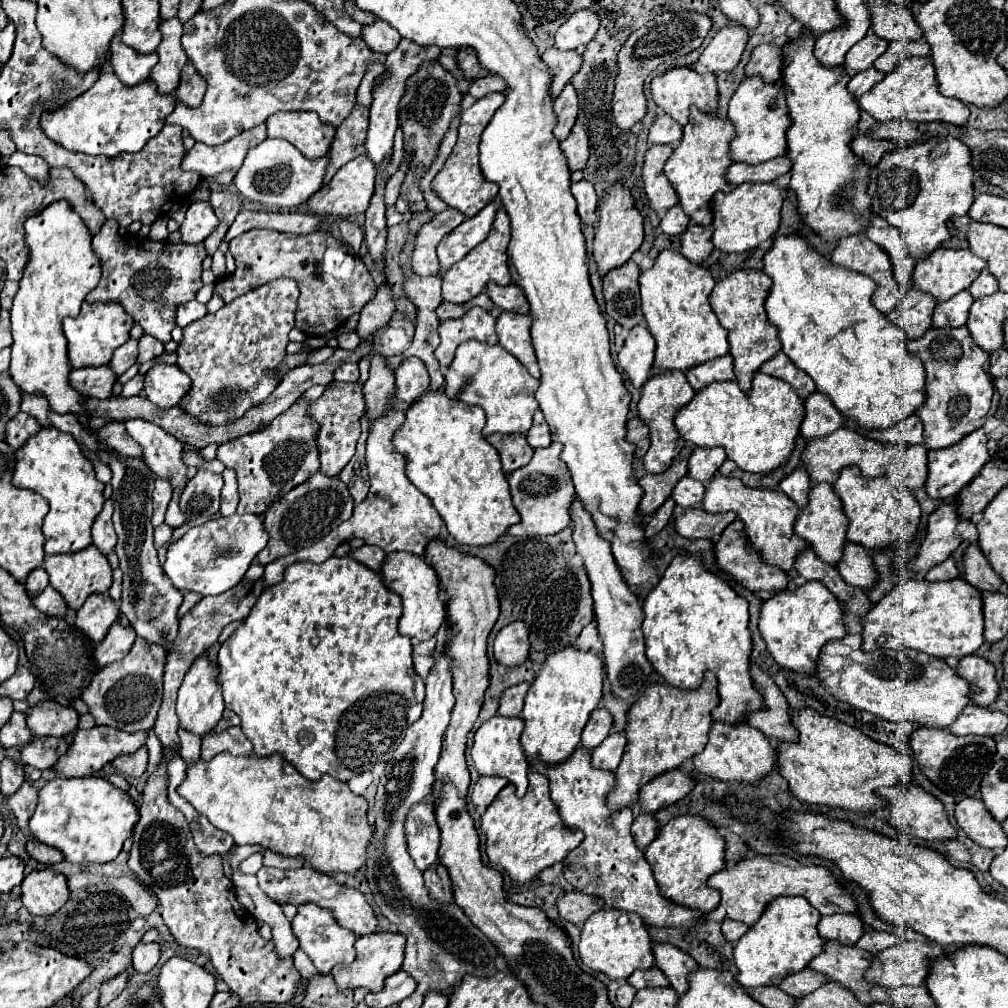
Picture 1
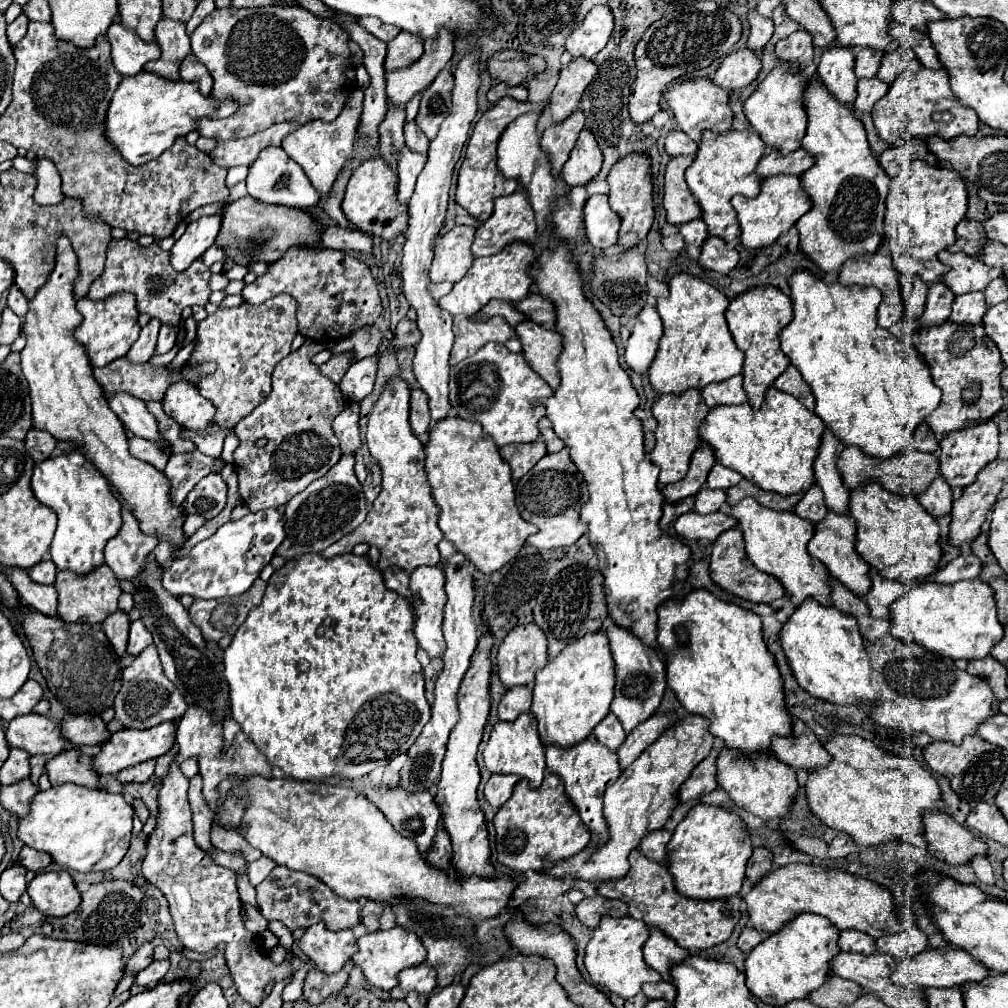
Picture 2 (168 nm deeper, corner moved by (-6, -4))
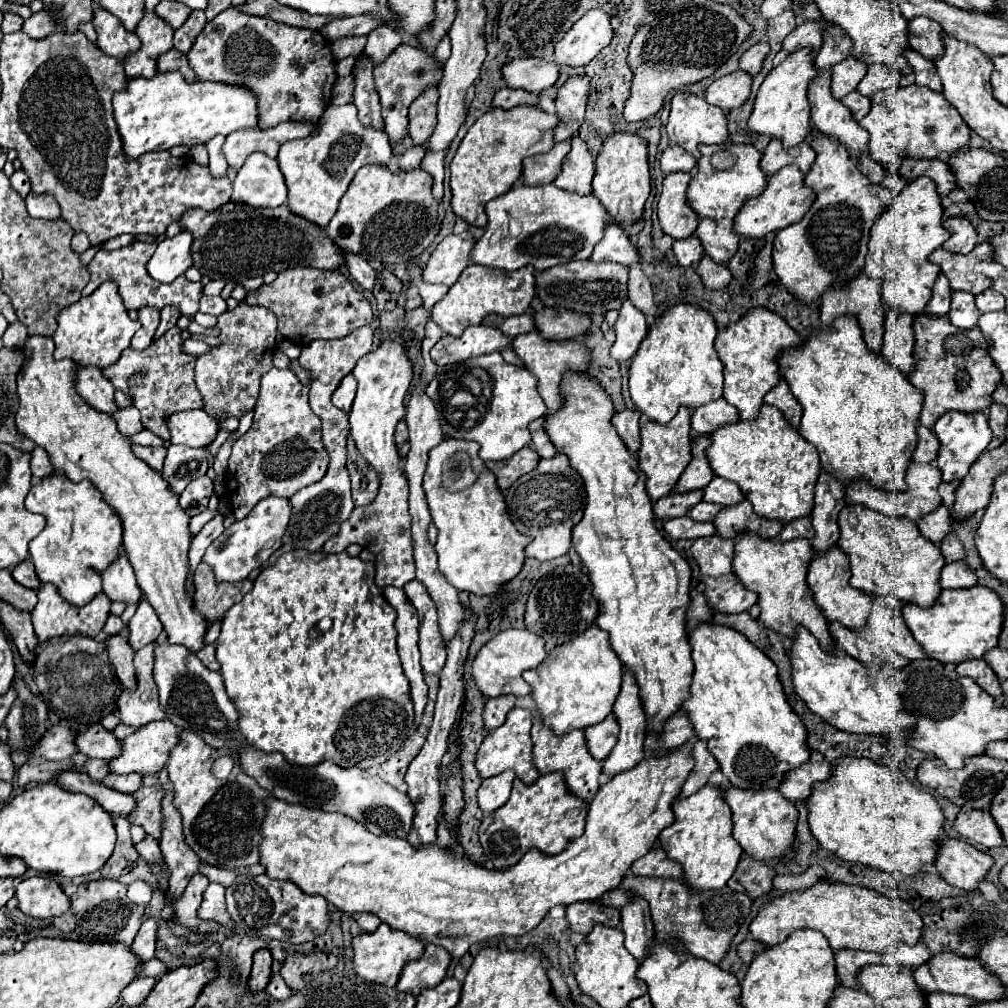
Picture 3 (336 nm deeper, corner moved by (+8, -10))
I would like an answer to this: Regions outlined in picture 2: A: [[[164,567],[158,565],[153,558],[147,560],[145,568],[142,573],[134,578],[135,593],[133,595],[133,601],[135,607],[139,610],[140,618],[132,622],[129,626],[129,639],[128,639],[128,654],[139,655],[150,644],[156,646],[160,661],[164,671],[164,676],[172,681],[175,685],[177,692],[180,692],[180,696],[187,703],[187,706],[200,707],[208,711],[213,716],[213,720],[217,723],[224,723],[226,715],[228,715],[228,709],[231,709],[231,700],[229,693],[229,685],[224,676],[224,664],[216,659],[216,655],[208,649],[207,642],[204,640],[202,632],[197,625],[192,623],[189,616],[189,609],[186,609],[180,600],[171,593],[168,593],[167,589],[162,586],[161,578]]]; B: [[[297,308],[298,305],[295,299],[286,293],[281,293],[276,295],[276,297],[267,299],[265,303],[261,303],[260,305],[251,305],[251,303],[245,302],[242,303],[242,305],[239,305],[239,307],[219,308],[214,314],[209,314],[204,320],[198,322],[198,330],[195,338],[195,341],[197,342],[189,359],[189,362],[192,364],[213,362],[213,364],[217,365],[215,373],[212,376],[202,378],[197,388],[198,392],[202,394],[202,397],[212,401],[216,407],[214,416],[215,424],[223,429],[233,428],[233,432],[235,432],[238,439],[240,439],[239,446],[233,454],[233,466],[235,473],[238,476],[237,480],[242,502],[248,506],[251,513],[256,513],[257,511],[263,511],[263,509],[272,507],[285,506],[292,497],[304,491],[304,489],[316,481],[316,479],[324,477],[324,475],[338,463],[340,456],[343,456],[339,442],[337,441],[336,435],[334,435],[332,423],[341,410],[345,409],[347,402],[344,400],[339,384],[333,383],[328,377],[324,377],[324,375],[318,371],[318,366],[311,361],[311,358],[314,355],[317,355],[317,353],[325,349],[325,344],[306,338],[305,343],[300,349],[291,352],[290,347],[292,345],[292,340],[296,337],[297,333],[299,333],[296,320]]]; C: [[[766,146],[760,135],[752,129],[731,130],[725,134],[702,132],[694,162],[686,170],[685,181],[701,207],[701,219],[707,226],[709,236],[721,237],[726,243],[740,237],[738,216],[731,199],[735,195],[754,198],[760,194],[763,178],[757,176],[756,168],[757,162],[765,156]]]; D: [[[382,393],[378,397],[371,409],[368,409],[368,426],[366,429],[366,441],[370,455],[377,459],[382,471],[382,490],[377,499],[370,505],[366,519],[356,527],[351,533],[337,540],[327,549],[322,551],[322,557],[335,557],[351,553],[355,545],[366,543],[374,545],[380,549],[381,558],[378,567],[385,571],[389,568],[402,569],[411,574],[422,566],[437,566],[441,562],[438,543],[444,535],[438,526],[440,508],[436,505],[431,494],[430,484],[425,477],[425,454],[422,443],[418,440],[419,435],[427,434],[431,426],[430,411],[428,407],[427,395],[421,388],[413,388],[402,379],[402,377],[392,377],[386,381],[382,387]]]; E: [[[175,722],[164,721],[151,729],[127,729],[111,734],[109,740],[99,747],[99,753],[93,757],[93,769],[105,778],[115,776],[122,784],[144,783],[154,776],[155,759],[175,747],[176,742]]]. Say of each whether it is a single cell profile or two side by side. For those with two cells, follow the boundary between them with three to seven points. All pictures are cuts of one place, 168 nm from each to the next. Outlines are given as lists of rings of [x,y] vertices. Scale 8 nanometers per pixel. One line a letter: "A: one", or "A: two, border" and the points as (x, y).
A: two, border (141, 617), (147, 631), (152, 636), (153, 643)
B: two, border (291, 352), (274, 366), (270, 378), (270, 391), (267, 397), (233, 428)
C: one
D: two, border (412, 387), (409, 396), (408, 422), (411, 430), (417, 436)
E: two, border (154, 760), (144, 760), (132, 766), (126, 766), (114, 775)

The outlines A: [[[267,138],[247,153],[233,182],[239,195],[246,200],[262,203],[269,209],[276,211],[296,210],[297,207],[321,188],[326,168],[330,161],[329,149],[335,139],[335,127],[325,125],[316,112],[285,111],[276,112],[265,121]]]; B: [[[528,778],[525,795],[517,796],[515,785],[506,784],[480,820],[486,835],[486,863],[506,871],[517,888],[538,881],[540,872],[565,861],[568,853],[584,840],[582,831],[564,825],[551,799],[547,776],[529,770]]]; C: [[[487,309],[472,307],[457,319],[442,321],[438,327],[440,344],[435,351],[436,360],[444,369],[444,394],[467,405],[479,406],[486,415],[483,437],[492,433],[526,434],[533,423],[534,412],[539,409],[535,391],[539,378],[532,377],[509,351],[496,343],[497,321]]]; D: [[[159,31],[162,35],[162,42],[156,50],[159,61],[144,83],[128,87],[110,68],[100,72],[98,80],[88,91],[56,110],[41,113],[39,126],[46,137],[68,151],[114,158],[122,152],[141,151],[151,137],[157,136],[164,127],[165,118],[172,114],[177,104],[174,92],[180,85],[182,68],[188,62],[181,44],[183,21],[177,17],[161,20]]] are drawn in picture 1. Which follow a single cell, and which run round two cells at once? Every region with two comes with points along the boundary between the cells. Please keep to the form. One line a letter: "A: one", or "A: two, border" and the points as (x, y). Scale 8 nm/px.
A: two, border (267, 138), (276, 137), (288, 140), (308, 157), (328, 154)
B: one
C: two, border (487, 343), (474, 338), (464, 340), (455, 349), (451, 363), (444, 369)
D: two, border (149, 77), (160, 93), (173, 94)

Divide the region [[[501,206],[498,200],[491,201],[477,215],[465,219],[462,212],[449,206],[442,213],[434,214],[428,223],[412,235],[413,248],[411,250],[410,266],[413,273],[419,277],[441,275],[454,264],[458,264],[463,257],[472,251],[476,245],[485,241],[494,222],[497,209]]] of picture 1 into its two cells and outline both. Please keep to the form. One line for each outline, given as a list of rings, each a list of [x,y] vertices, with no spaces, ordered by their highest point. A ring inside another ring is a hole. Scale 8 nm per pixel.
[[[491,201],[477,215],[465,219],[438,242],[436,253],[439,271],[437,275],[443,276],[445,271],[448,271],[452,265],[458,264],[458,261],[472,251],[476,245],[485,241],[499,206],[501,206],[500,201]]]
[[[449,206],[442,213],[434,214],[428,223],[412,235],[410,266],[413,273],[419,277],[436,276],[439,271],[439,261],[436,253],[438,242],[448,233],[465,221],[462,212]]]

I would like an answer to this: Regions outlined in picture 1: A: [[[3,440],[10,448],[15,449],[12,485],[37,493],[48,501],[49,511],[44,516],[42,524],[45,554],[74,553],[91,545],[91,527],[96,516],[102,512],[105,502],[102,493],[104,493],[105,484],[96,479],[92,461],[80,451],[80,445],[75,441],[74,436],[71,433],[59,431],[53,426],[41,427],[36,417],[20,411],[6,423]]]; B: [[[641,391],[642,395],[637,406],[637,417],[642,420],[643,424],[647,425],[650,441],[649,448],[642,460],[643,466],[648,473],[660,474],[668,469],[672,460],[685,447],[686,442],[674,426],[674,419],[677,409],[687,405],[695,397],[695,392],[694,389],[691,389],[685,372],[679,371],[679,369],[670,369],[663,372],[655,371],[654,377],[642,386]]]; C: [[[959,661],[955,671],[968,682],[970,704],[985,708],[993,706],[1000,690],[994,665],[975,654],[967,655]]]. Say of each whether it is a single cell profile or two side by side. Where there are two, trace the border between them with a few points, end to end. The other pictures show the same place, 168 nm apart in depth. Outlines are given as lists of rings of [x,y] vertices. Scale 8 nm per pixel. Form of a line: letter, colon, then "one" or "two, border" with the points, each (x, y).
A: two, border (41, 428), (20, 448), (15, 450)
B: one
C: one

